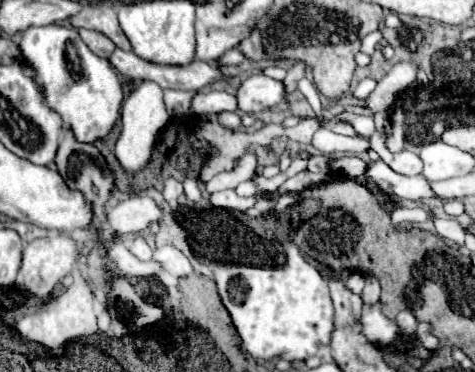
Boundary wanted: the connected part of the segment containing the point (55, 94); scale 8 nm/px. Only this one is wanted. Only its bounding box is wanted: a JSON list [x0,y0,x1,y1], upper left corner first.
[19,24,123,144]

